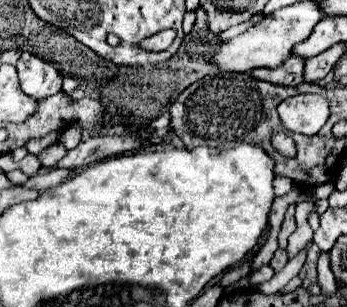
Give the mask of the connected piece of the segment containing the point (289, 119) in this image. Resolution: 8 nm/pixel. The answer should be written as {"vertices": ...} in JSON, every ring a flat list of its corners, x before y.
{"vertices":[[310,93,284,99,278,105,278,115,286,129,302,135,314,135,326,123,330,111,328,101,322,95]]}

